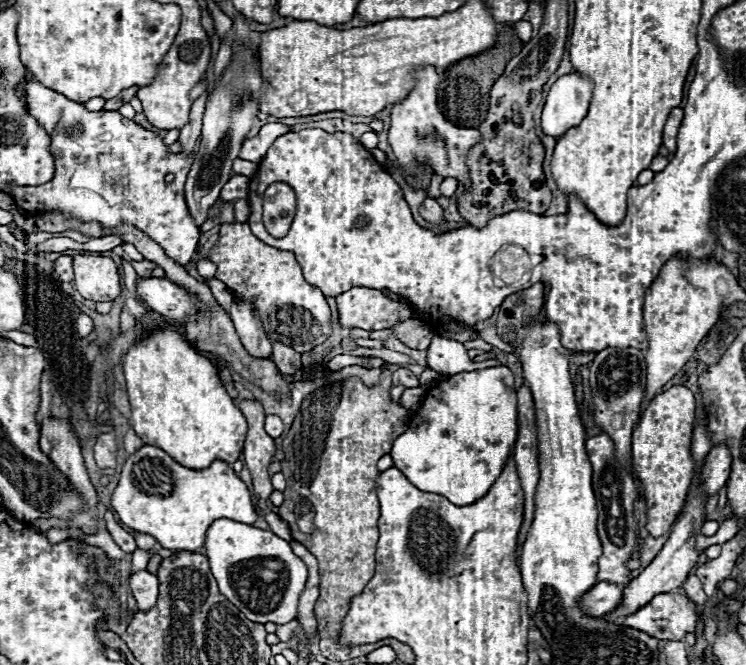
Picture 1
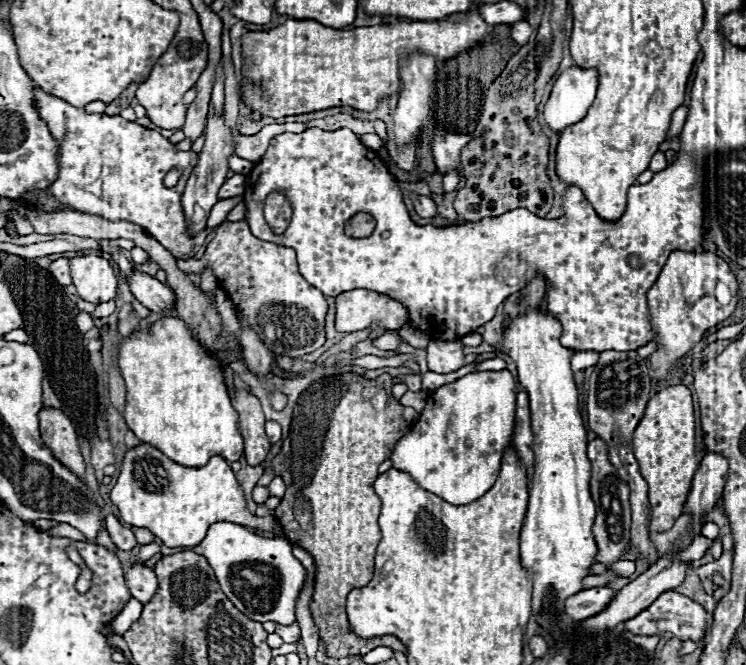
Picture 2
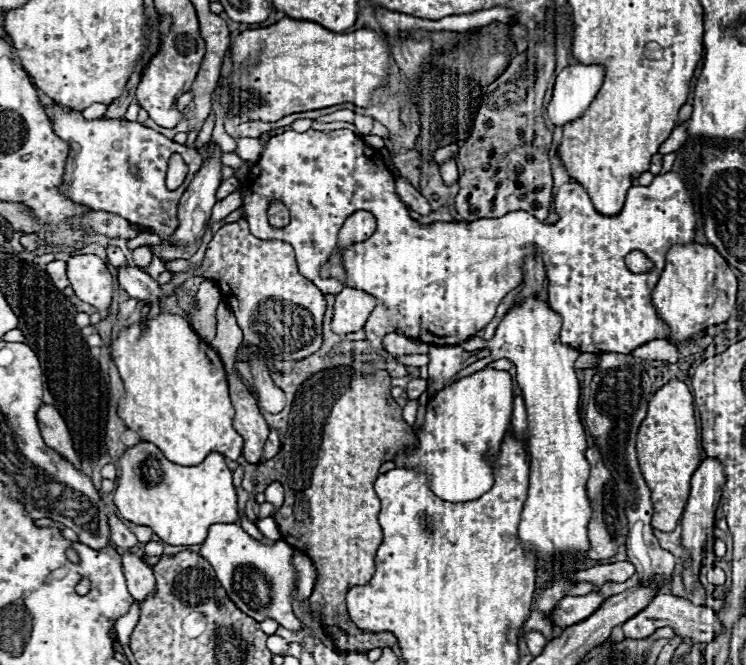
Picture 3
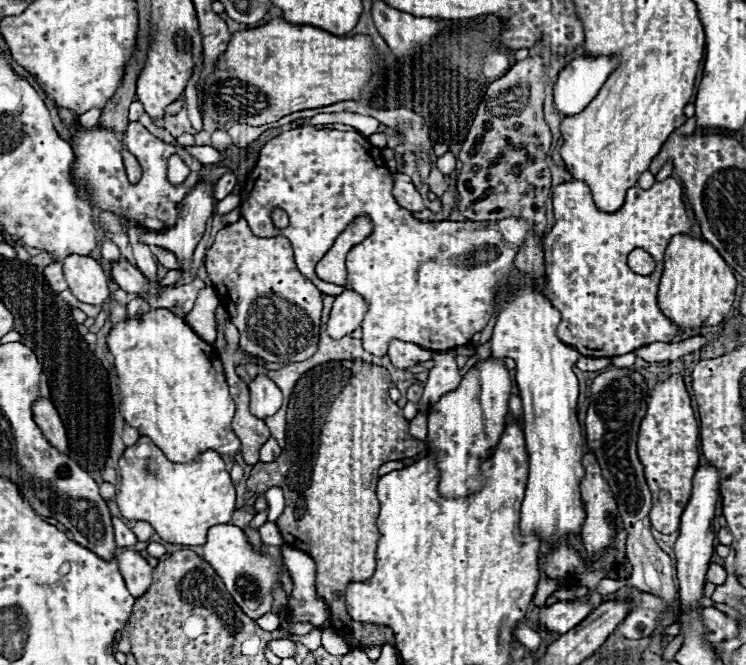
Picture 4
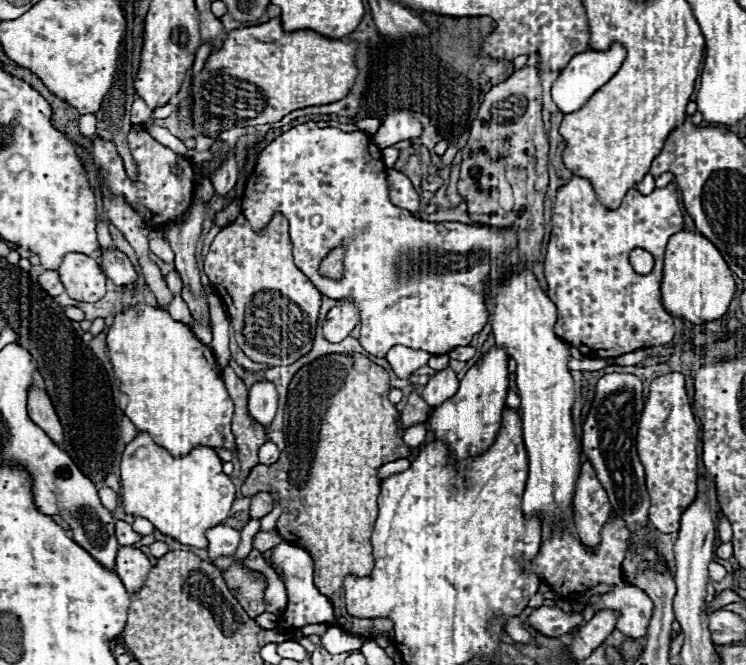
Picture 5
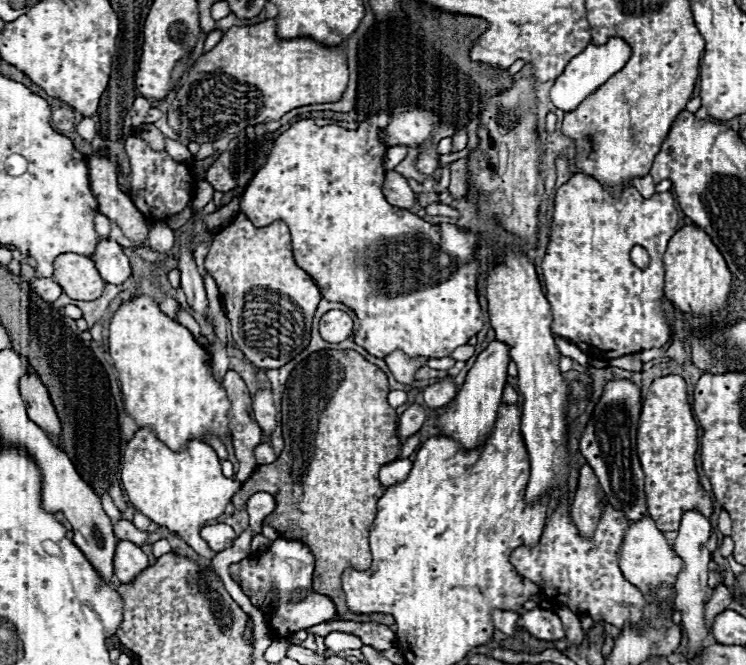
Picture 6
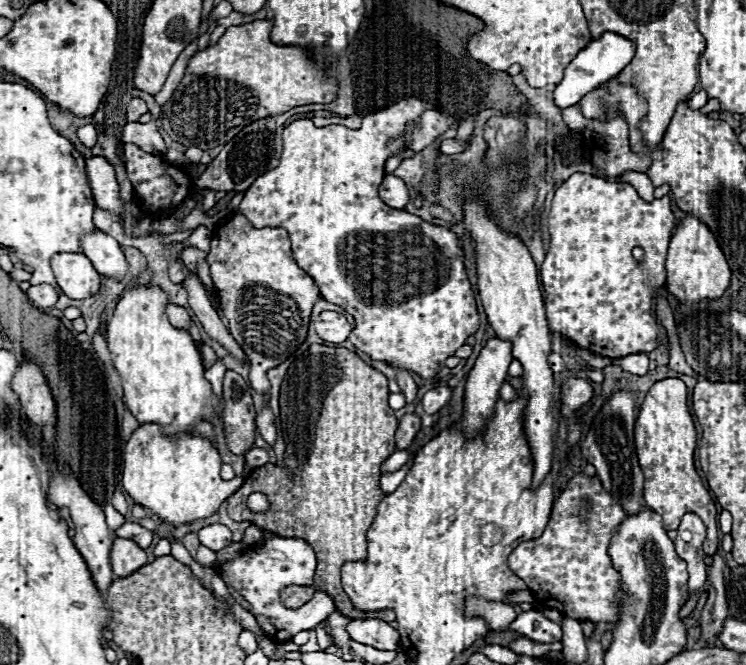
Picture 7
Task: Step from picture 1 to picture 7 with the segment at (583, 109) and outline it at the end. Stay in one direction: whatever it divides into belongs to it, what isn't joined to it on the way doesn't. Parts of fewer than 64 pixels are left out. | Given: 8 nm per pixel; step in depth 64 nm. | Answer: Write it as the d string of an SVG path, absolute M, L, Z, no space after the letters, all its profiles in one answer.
M602 34L602 38L592 40L566 68L564 78L560 84L556 84L554 90L554 102L558 108L570 108L574 106L584 94L588 94L592 88L608 82L610 78L618 76L636 56L636 44L628 42L628 38L620 38L620 34Z

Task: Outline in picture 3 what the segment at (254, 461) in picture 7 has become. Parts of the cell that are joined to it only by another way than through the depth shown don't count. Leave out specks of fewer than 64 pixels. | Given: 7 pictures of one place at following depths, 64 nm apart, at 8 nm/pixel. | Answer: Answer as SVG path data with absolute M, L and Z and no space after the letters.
M270 428L270 436L268 436L268 440L266 440L266 444L264 444L264 452L262 452L262 462L272 460L278 452L280 452L278 434L276 434L276 430L274 430L274 428Z

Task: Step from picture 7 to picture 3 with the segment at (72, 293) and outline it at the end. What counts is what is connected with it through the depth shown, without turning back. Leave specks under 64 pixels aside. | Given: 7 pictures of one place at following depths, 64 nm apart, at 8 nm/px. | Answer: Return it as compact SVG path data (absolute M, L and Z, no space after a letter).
M74 254L66 264L68 280L76 296L105 313L114 294L114 280L106 262L94 254Z

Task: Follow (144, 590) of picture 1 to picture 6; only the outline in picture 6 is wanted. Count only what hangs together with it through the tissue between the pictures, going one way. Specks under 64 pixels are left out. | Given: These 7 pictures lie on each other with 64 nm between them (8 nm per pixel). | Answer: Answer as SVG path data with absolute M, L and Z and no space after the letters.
M118 542L114 554L114 576L118 582L132 582L148 566L148 556L132 542Z

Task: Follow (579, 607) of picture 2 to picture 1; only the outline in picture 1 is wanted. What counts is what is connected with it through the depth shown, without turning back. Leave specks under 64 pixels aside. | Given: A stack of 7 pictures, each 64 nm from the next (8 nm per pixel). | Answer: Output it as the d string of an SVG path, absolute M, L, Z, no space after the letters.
M600 582L592 590L588 590L588 594L584 594L580 598L578 606L584 614L604 616L604 614L612 612L620 604L620 600L622 600L622 590L618 588L618 584Z

